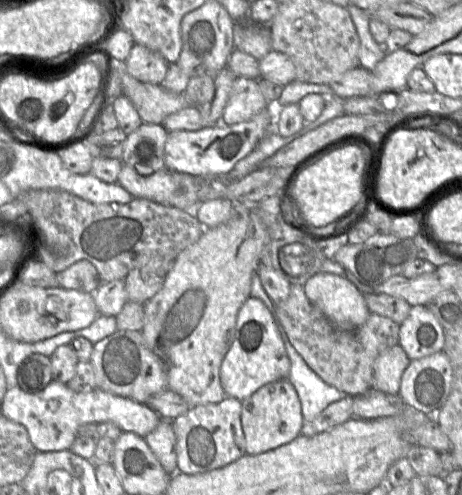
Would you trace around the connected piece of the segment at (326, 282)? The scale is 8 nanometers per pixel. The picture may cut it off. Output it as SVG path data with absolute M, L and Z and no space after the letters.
M319 272L304 285L308 300L340 329L360 328L370 315L365 297L343 276Z

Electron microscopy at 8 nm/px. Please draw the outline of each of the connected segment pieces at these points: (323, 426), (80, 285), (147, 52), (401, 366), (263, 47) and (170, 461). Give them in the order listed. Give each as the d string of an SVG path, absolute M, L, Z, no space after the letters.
M347 395L339 401L329 404L314 420L304 422L301 435L314 436L348 421L353 417L353 397Z
M81 260L65 271L57 273L59 287L93 293L101 284L95 266L88 260Z
M134 44L125 61L126 71L141 82L160 85L170 64L158 52L141 44Z
M399 344L385 349L374 362L372 388L387 394L399 394L402 375L410 361Z
M236 21L233 28L234 48L260 61L271 50L269 26L245 21Z
M162 419L145 441L168 474L177 472L176 435L172 420Z

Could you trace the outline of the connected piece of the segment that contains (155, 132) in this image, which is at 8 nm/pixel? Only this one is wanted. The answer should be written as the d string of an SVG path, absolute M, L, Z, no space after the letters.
M142 123L134 132L127 135L124 143L121 161L135 167L143 175L166 169L164 161L164 147L168 131L162 124Z

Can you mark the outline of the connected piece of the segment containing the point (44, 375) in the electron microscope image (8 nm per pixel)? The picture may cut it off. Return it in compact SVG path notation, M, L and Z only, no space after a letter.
M34 353L27 357L17 371L18 386L28 394L43 391L52 381L50 357Z

